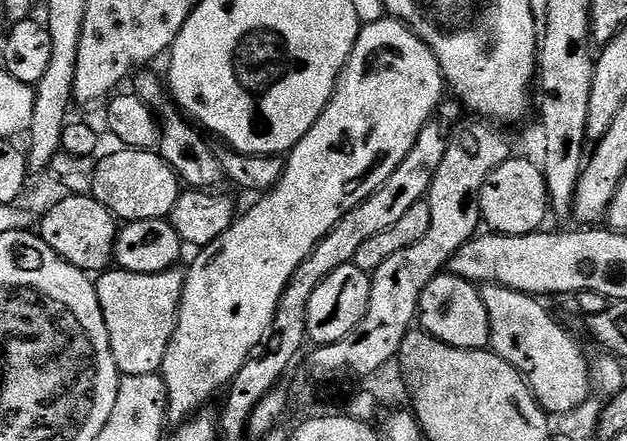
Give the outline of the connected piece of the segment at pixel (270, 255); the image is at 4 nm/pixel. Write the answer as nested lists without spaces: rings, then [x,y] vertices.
[[[385,16],[361,29],[352,55],[336,81],[336,91],[322,116],[318,116],[314,128],[310,128],[296,147],[288,151],[278,184],[273,190],[261,193],[257,197],[260,199],[244,215],[241,213],[218,240],[203,247],[192,267],[187,267],[174,336],[166,348],[162,367],[169,423],[188,421],[234,380],[238,368],[246,364],[254,344],[266,336],[278,300],[282,300],[290,276],[298,272],[298,264],[314,252],[316,245],[336,227],[346,212],[358,208],[358,204],[366,201],[395,172],[398,164],[406,160],[410,148],[414,148],[418,140],[418,132],[432,121],[445,94],[444,74],[434,52],[405,22]]]

